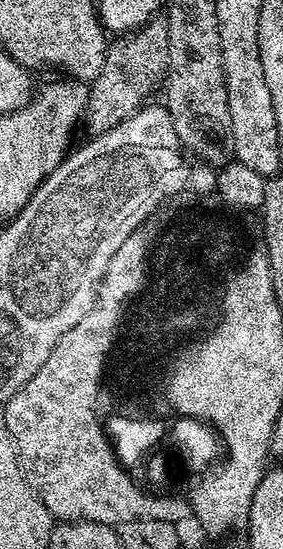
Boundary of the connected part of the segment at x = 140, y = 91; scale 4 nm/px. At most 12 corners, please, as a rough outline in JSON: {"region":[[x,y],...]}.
{"region":[[157,17],[109,42],[88,87],[95,137],[140,110],[168,73]]}

